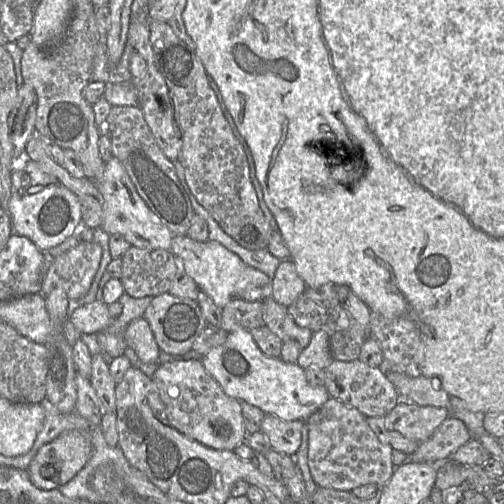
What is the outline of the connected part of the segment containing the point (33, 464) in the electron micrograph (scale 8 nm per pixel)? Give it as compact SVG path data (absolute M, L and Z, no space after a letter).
M78 430L63 432L39 449L28 466L29 478L39 489L58 489L85 466L92 451L88 434Z

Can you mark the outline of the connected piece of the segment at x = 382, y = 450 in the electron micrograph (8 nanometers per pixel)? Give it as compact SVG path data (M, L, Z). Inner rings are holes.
M331 397L308 419L308 465L319 487L352 491L364 484L384 486L395 467L392 450L378 439L364 414L336 398Z

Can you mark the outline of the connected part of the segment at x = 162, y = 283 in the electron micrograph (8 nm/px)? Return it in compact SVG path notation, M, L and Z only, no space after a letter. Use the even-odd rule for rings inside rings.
M131 245L121 256L124 292L134 298L168 293L179 262L171 250Z

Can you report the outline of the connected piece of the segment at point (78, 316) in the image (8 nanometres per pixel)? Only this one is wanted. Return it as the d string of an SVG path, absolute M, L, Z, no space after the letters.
M94 301L75 309L68 317L81 333L99 333L105 330L116 318L111 317L108 305L103 301Z

